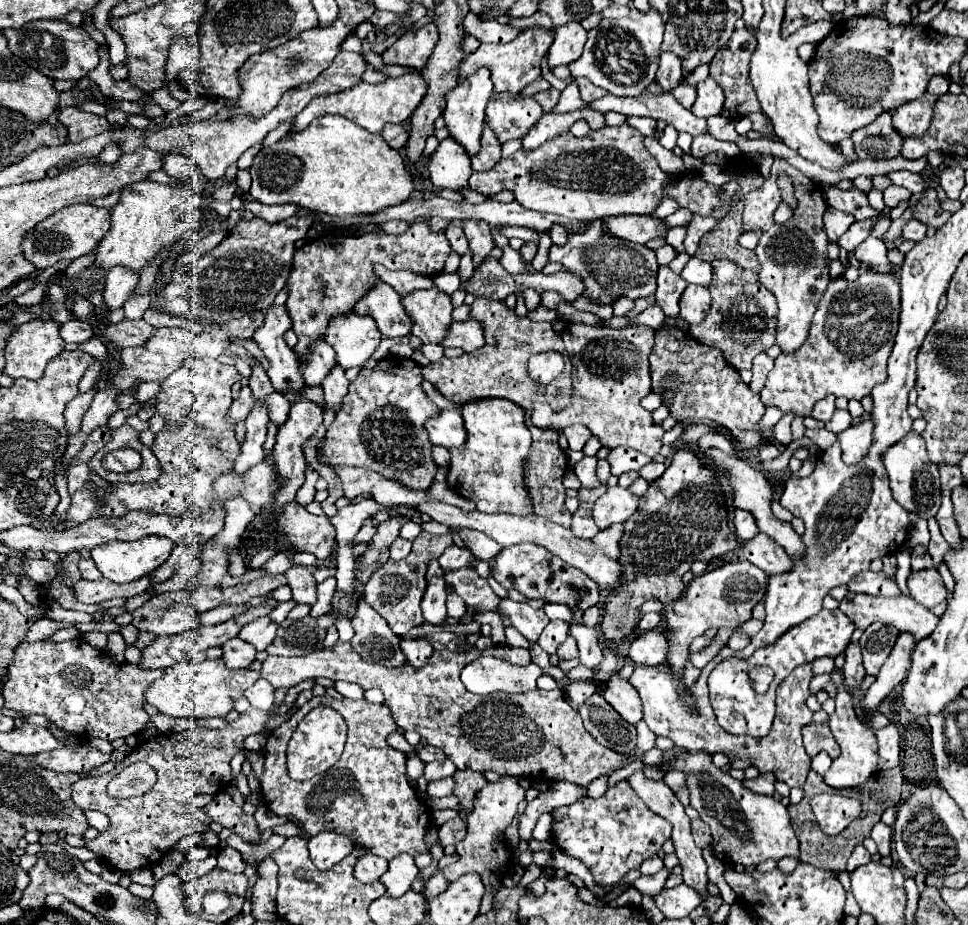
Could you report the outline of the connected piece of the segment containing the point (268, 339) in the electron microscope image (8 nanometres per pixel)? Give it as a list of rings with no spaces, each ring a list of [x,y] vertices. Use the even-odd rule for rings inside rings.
[[[272,306],[266,312],[264,326],[254,332],[254,342],[264,352],[268,360],[268,376],[272,386],[280,394],[290,394],[294,390],[290,378],[302,378],[302,362],[294,350],[288,348],[282,334],[290,330],[290,316],[284,306]]]

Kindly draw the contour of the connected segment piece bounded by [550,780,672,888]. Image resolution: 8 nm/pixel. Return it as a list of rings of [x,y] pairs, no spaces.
[[[628,780],[608,788],[600,798],[582,798],[580,802],[560,806],[550,814],[554,818],[552,842],[556,842],[558,836],[558,848],[584,862],[596,884],[604,888],[614,888],[630,870],[636,870],[644,860],[654,858],[672,834],[670,822],[644,806]]]

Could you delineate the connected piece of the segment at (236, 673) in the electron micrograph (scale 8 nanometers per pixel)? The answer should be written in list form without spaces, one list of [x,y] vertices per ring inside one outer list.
[[[222,658],[204,660],[200,664],[180,660],[178,664],[166,668],[162,678],[152,682],[146,690],[146,700],[162,714],[174,718],[224,718],[234,708],[234,698],[244,696],[244,690],[258,678],[260,674],[254,670],[228,670]]]

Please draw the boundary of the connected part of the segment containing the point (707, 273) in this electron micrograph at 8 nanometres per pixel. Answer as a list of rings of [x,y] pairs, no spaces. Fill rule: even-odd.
[[[696,256],[690,258],[690,262],[684,266],[682,274],[686,282],[690,284],[700,284],[700,286],[708,286],[710,280],[712,280],[712,264],[710,262],[704,262]]]

